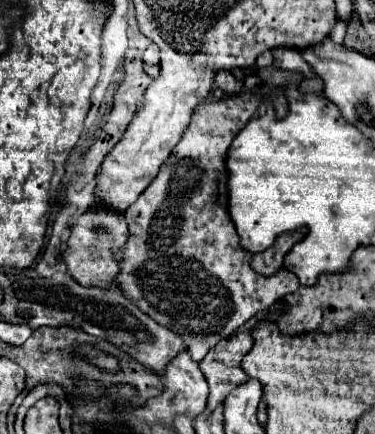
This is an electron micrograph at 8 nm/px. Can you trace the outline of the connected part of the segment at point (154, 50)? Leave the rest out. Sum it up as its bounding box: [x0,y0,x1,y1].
[143,43,160,67]

